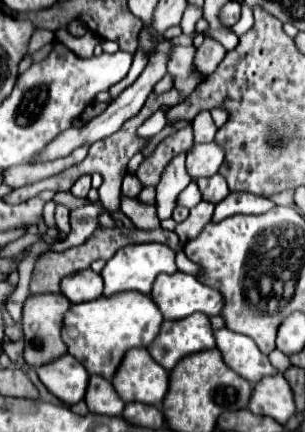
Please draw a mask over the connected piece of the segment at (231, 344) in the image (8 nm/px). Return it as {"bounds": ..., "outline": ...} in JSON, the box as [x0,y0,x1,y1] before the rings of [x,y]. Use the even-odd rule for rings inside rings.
{"bounds":[215,327,277,383],"outline":[[[227,327],[217,329],[215,345],[223,355],[223,361],[249,383],[257,383],[261,377],[277,373],[271,367],[267,355],[263,355],[259,351],[255,341],[251,341],[249,337],[241,335],[241,333],[229,331]]]}

